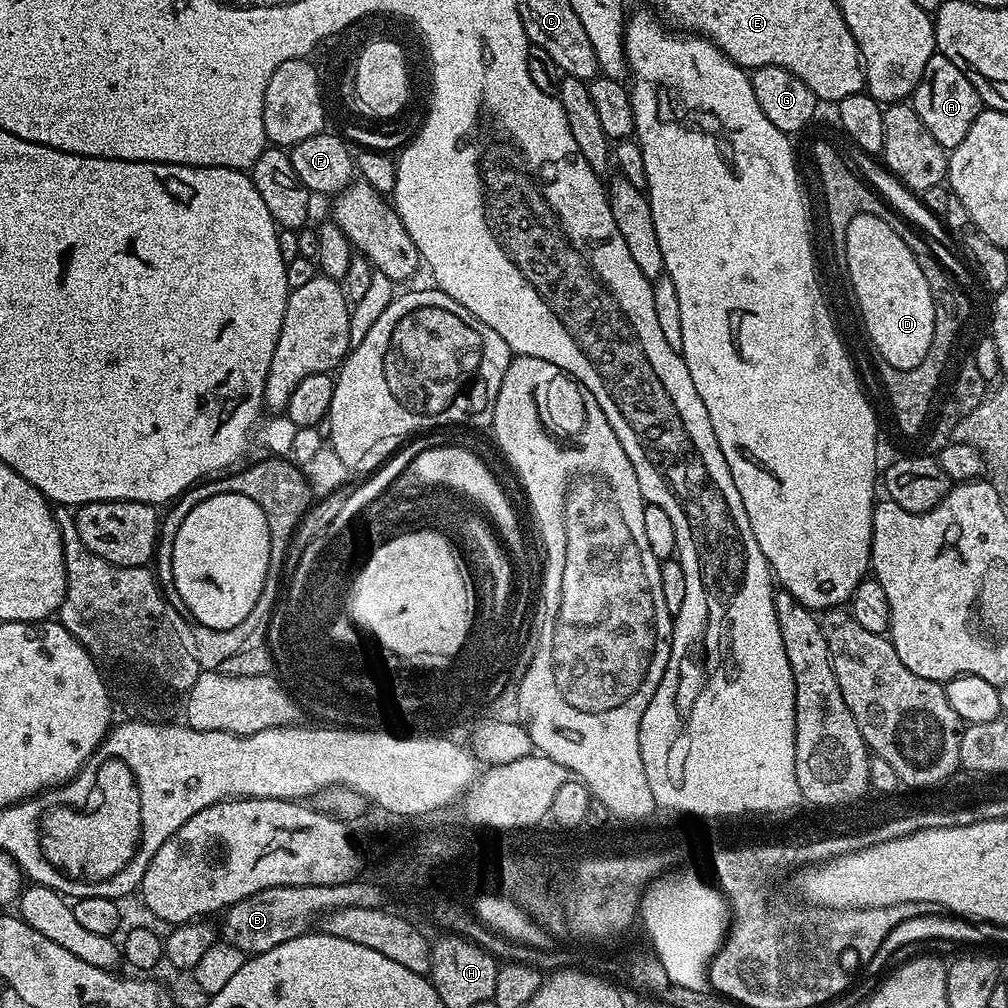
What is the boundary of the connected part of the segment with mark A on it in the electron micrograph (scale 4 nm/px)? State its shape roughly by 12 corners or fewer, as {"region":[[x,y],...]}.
{"region":[[950,58],[926,62],[910,103],[946,150],[970,134],[980,95]]}

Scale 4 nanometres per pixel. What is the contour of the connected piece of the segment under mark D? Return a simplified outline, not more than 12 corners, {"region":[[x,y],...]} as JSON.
{"region":[[874,214],[842,237],[871,347],[898,370],[934,338],[918,258]]}

